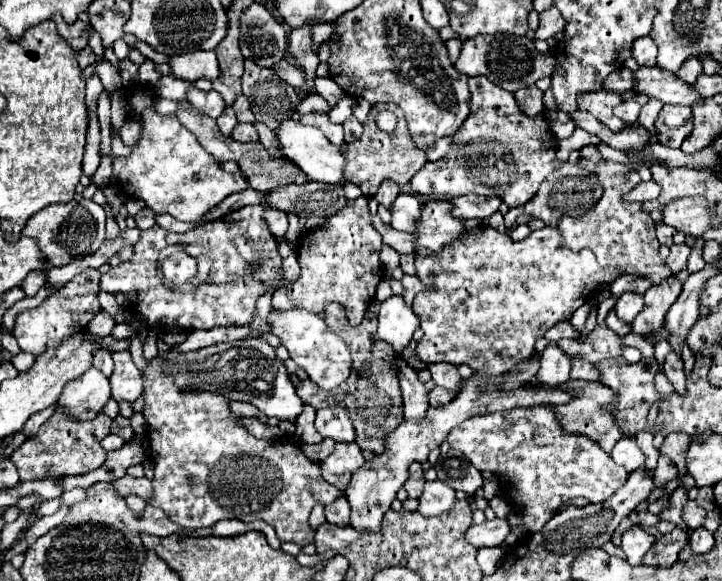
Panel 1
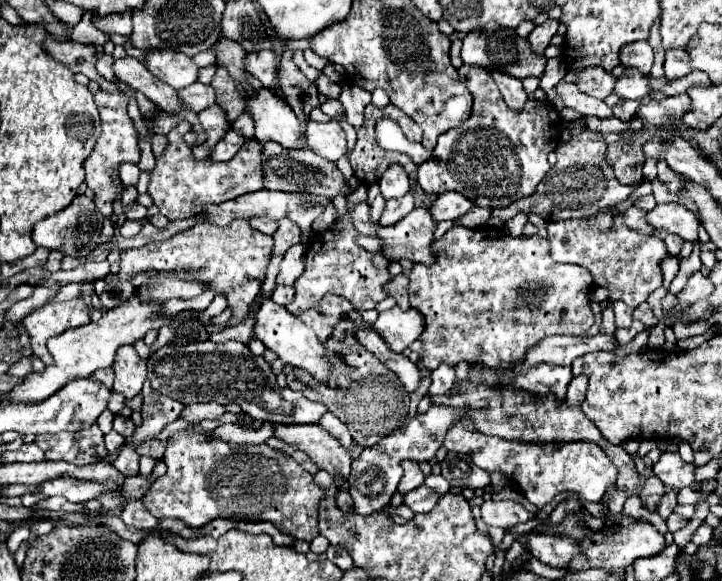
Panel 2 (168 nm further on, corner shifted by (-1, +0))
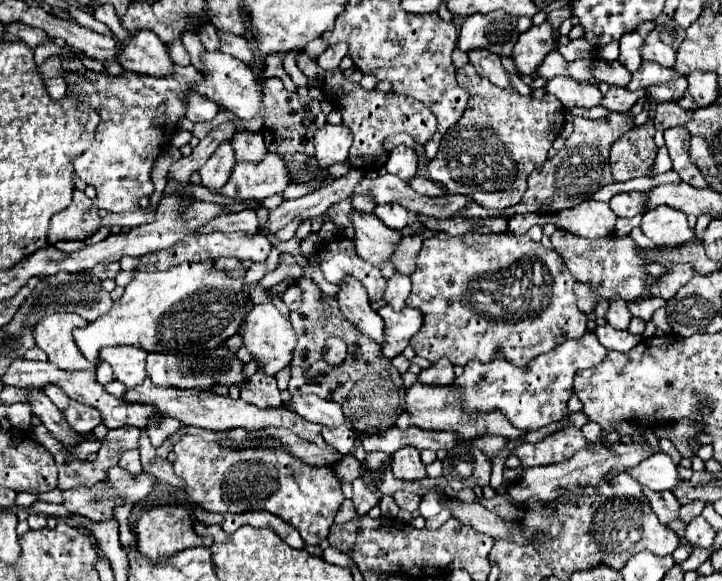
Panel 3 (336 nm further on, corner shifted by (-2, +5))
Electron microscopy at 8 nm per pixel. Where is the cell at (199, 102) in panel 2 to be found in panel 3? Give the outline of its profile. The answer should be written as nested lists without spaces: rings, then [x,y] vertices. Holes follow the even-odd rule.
[[[175,65],[167,77],[137,75],[131,71],[115,77],[91,69],[85,73],[69,71],[65,75],[67,93],[79,93],[79,97],[83,97],[83,101],[87,101],[87,105],[91,105],[91,109],[101,117],[91,147],[73,161],[77,177],[95,187],[97,195],[93,201],[99,209],[107,209],[111,213],[141,209],[139,199],[153,193],[153,163],[163,149],[171,145],[171,137],[175,133],[167,129],[173,129],[185,115],[183,97],[191,91],[189,83],[199,77],[201,73],[193,65]]]

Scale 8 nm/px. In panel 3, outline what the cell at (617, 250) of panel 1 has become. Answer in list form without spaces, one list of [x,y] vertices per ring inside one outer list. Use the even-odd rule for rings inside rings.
[[[557,229],[551,235],[551,243],[555,251],[563,257],[565,265],[573,273],[573,277],[579,283],[587,283],[589,289],[595,289],[599,293],[595,301],[595,315],[603,317],[605,315],[605,303],[611,297],[621,297],[625,301],[635,301],[643,297],[643,293],[649,289],[647,283],[651,277],[645,273],[645,265],[651,263],[649,257],[637,255],[637,247],[631,237],[607,237],[607,239],[587,239],[587,237],[577,237],[569,231]]]

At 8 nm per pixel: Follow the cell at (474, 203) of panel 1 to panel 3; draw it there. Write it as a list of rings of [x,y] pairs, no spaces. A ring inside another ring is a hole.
[[[415,175],[415,177],[411,177],[411,181],[407,181],[407,185],[409,185],[415,193],[419,193],[419,195],[429,195],[429,197],[439,197],[439,195],[443,195],[443,191],[441,191],[431,179],[427,179],[427,177]]]

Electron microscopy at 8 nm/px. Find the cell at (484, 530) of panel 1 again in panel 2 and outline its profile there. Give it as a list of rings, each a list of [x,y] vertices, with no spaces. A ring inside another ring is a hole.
[[[486,500],[482,504],[482,520],[486,526],[498,526],[498,528],[510,528],[514,524],[532,520],[534,514],[530,514],[522,504],[514,500]]]

